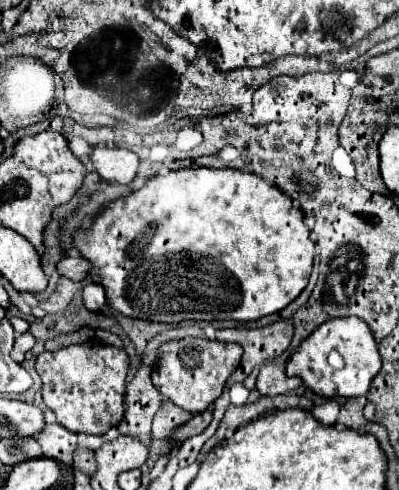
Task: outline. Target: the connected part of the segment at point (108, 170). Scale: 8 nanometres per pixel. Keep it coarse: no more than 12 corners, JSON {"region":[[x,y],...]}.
{"region":[[93,147],[101,179],[131,183],[139,157],[121,147]]}

